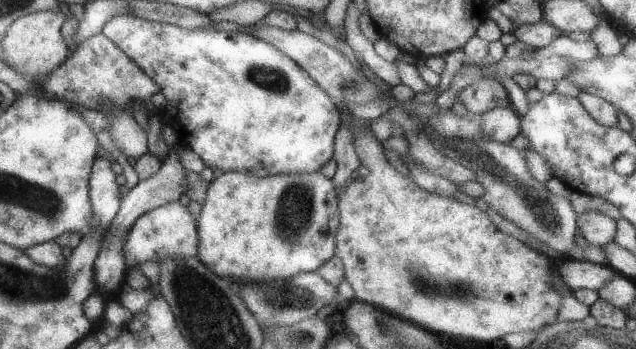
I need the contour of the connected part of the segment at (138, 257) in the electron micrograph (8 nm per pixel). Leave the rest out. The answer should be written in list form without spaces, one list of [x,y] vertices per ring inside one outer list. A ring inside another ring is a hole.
[[[179,201],[162,204],[154,209],[149,209],[146,213],[138,216],[133,224],[124,234],[124,241],[120,251],[122,252],[123,262],[127,270],[138,268],[141,262],[152,260],[158,262],[165,257],[195,257],[197,254],[197,223],[189,212],[187,206],[182,206]]]

